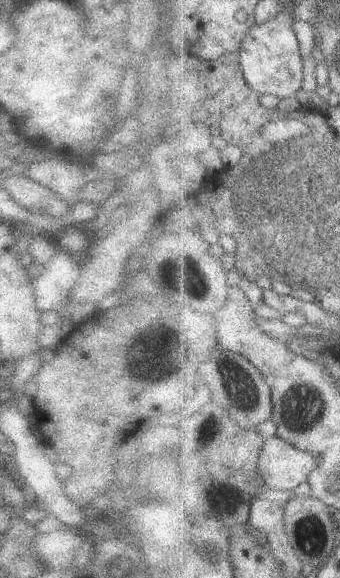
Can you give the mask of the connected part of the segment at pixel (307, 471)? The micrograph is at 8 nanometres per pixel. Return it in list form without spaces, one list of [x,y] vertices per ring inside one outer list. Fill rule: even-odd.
[[[278,435],[267,441],[260,459],[260,473],[264,473],[264,481],[270,487],[294,492],[318,469],[319,459],[313,453],[300,451]]]

